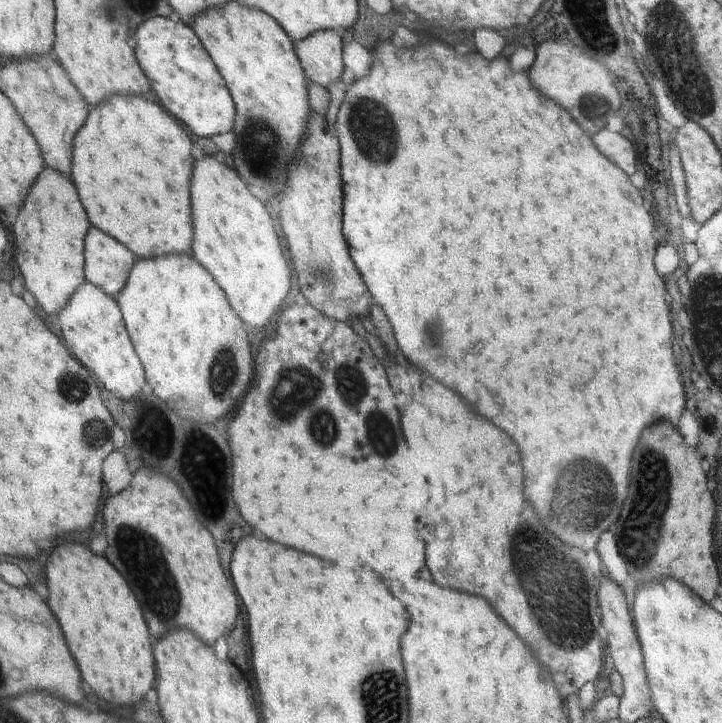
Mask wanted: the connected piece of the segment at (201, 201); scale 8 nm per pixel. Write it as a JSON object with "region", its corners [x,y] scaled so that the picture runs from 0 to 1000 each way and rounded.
{"region":[[[283,216],[269,230],[269,346],[266,351],[285,368],[285,373],[296,373],[296,385],[305,390],[307,401],[319,407],[319,418],[324,418],[324,429],[335,434],[335,445],[360,456],[368,451],[377,437],[382,437],[391,426],[391,415],[402,401],[402,373],[399,362],[391,351],[385,324],[380,321],[380,310],[374,296],[363,285],[357,274],[352,274],[343,257],[332,249],[332,243],[316,232],[313,227],[302,224],[294,216]]]}

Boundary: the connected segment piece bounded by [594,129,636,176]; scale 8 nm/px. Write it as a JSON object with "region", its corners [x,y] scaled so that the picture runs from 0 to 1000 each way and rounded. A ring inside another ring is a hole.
{"region":[[[843,178],[834,180],[834,185],[823,185],[823,196],[834,202],[834,213],[839,213],[839,219],[850,219],[850,224],[856,224],[856,230],[861,230],[861,235],[875,243],[881,235],[881,210],[875,205],[875,196],[870,194]]]}

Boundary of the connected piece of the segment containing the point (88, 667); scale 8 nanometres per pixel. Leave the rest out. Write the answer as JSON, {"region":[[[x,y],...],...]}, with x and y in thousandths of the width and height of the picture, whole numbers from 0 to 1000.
{"region":[[[114,752],[83,755],[72,769],[66,799],[72,819],[69,838],[75,838],[75,846],[80,849],[80,858],[91,871],[91,882],[97,882],[97,896],[108,910],[108,921],[114,921],[114,938],[122,943],[125,952],[130,952],[130,957],[141,968],[158,976],[183,976],[186,971],[191,971],[211,952],[216,941],[216,927],[202,858],[197,852],[188,824],[183,822],[172,799],[163,794],[161,786],[155,786],[155,780],[144,769],[130,769]]]}

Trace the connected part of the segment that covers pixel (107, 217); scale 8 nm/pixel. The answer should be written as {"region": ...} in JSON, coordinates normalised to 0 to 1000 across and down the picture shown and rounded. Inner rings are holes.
{"region":[[[158,130],[125,152],[125,169],[108,185],[102,246],[114,263],[114,279],[125,290],[125,307],[147,324],[158,324],[163,335],[175,335],[194,357],[208,357],[230,349],[260,349],[266,337],[266,302],[263,302],[263,243],[266,213],[263,191],[244,172],[244,166],[219,144],[194,133]]]}

